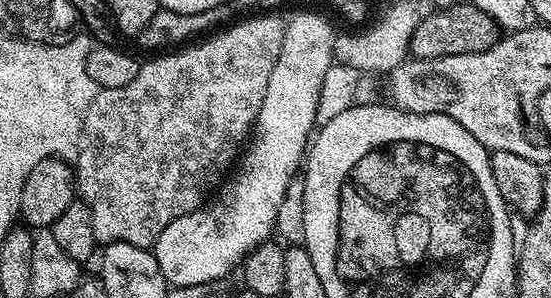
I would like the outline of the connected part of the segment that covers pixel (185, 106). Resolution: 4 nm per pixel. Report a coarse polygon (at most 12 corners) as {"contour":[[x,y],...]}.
{"contour":[[238,20],[98,88],[75,189],[149,249],[250,136],[286,22]]}

